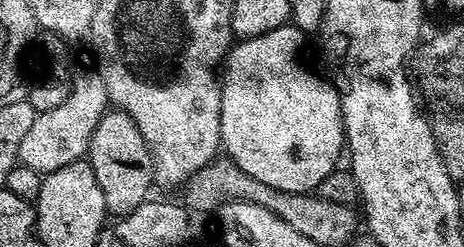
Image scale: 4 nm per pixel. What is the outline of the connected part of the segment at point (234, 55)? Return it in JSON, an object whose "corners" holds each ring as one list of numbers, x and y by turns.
{"corners":[[285,24,278,28,274,28,272,31,266,31,264,35,254,36,253,38,246,38,240,41,237,41,235,45,229,49,226,57,222,62,222,71,224,70,224,78,219,79,220,84,220,141,222,143,223,149,226,151,227,157,234,163,238,168,242,168,242,172,246,172,250,176,254,176,254,180,258,180,262,184,270,184,270,188,278,188,282,192,290,192,291,194,312,194,313,192,319,191,316,190,328,177,332,174,332,169,336,166,336,161,339,160,340,154,342,158,342,151,346,146,346,139,344,137,344,117,342,116,342,108,340,107,340,95,336,93,335,85,331,81,323,82,316,74,311,74,306,67,300,63,300,49,304,46,304,38,306,38,305,31,300,30,296,27,295,24]]}

